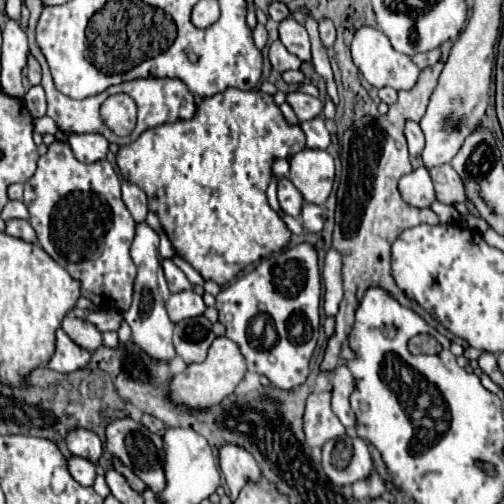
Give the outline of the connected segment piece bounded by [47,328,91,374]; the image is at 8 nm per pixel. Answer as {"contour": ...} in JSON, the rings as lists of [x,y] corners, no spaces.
{"contour":[[[59,328],[59,336],[57,336],[57,348],[53,358],[49,360],[47,368],[61,372],[61,374],[69,374],[75,370],[81,370],[89,364],[91,360],[91,352],[79,348],[61,328]]]}

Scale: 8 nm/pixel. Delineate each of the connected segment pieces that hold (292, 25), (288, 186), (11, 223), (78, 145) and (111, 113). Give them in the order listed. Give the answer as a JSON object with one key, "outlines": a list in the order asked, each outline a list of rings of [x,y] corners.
{"outlines":[[[[291,18],[283,20],[279,24],[279,40],[301,62],[311,62],[311,42],[309,42],[309,34],[307,34],[307,30],[299,22],[295,22]]],[[[281,178],[281,180],[279,180],[277,198],[279,198],[279,204],[281,204],[281,208],[283,208],[285,214],[289,214],[289,216],[293,216],[293,218],[299,218],[301,208],[303,208],[303,196],[301,196],[301,192],[291,184],[291,180],[287,180],[287,178]]],[[[7,220],[5,222],[5,232],[9,236],[17,236],[21,240],[27,240],[27,242],[37,242],[37,236],[35,236],[35,230],[31,228],[31,224],[27,220]]],[[[69,134],[67,142],[75,158],[83,164],[93,164],[97,160],[103,160],[109,150],[109,142],[101,134]]],[[[113,94],[101,106],[103,122],[119,136],[131,132],[133,116],[135,116],[135,102],[127,94]]]]}

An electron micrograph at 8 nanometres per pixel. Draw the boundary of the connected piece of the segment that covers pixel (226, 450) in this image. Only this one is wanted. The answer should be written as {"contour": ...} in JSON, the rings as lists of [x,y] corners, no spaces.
{"contour":[[[225,444],[219,448],[219,466],[231,490],[231,500],[237,498],[239,490],[249,480],[257,482],[261,478],[255,458],[245,448],[239,448],[239,444]]]}

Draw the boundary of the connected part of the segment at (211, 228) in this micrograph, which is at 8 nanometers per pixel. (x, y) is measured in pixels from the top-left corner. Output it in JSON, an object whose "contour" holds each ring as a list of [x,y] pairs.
{"contour":[[[227,88],[225,92],[203,98],[193,118],[145,130],[133,144],[117,152],[117,166],[125,180],[145,190],[149,196],[149,210],[157,212],[175,252],[189,260],[205,280],[223,286],[261,256],[287,246],[291,232],[267,204],[265,190],[271,182],[273,160],[291,158],[303,148],[305,136],[301,126],[291,126],[285,120],[271,94]]]}

